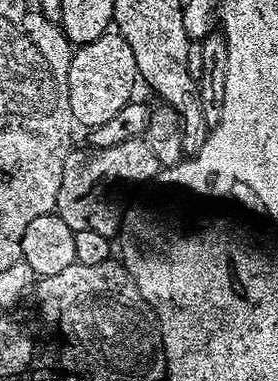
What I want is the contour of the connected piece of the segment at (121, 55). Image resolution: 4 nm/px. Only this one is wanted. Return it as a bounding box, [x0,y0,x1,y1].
[68,30,138,130]

